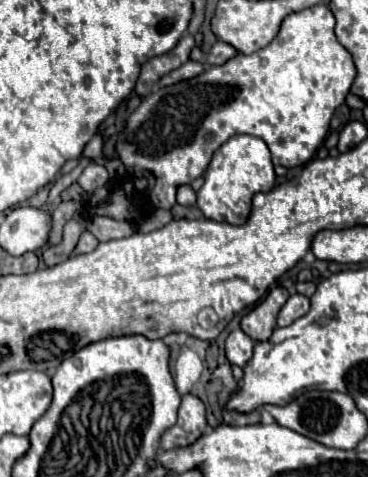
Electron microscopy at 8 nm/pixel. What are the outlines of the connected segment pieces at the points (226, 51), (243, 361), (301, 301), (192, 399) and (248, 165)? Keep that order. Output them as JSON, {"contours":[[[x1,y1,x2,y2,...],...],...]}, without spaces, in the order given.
{"contours":[[[218,40,218,42,212,46,210,54,208,54,208,62,210,62,210,64,224,64,226,60,234,58,236,54,238,54,238,50,234,50,234,46]],[[232,330,226,340,226,358,230,364,244,368,252,358,252,348,254,340,250,336,246,336,242,330]],[[302,294,290,296,278,314,278,326,290,326,294,320,304,316,308,310,310,310,310,300,306,296]],[[186,394,182,396,182,404,178,410,178,422,162,434,160,448,172,450,172,448,190,446,204,432,206,432,206,406,198,396]],[[248,134,232,136,216,150,208,170,204,172,204,186,198,190,198,208,210,220,242,226,248,220,252,196,256,192,270,192,274,180,274,166,264,140]]]}

